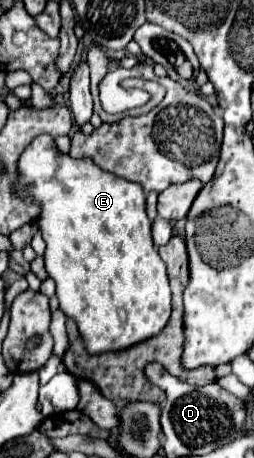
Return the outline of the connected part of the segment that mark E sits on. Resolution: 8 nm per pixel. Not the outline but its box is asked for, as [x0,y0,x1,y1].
[19,135,171,355]

